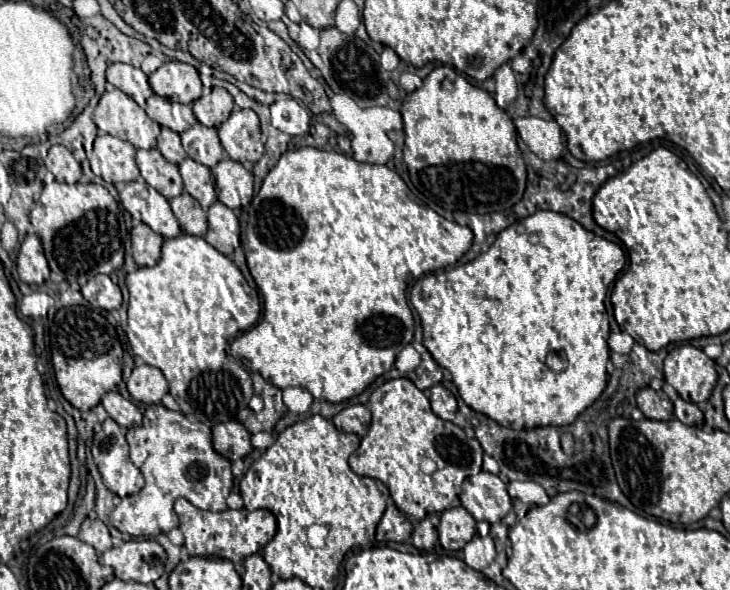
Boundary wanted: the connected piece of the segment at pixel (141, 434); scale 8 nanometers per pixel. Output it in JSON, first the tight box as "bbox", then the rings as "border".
{"bbox":[110,406,232,538],"border":[[[148,406],[144,422],[128,430],[130,458],[144,474],[146,486],[132,496],[126,496],[110,514],[110,522],[124,534],[154,538],[178,528],[174,502],[186,498],[202,510],[228,510],[226,498],[232,490],[232,464],[216,454],[210,440],[210,428],[202,422],[192,422],[182,412],[168,410],[166,406]]]}

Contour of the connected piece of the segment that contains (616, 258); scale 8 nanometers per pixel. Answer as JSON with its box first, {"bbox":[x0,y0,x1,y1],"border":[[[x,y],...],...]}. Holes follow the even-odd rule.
{"bbox":[410,210,626,430],"border":[[[538,210],[532,216],[526,216],[524,220],[504,228],[498,238],[494,240],[494,244],[488,248],[488,252],[476,256],[472,262],[450,268],[450,270],[438,270],[438,272],[430,272],[424,278],[416,280],[416,283],[410,289],[410,302],[416,312],[420,314],[422,320],[422,330],[424,330],[424,346],[428,348],[428,352],[432,354],[432,358],[446,368],[452,374],[452,382],[458,388],[462,400],[476,412],[486,414],[488,418],[492,418],[494,422],[498,422],[500,426],[506,428],[514,428],[514,430],[528,430],[528,428],[536,428],[536,426],[566,426],[572,424],[576,420],[576,416],[580,412],[584,412],[604,390],[606,386],[606,364],[610,360],[610,348],[608,348],[608,336],[610,336],[610,324],[608,324],[608,314],[606,314],[606,294],[608,288],[614,284],[618,272],[624,268],[626,264],[626,256],[624,250],[616,244],[610,242],[606,238],[596,236],[590,230],[584,230],[584,226],[580,226],[580,222],[568,218],[566,214],[556,214],[552,210]],[[550,352],[564,352],[566,354],[566,368],[562,372],[552,372],[546,366],[546,356]]]}

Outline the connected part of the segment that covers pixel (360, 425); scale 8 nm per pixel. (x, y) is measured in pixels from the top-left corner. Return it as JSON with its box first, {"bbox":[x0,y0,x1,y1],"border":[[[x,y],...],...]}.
{"bbox":[332,404,370,436],"border":[[[354,404],[354,406],[348,406],[342,412],[338,412],[332,418],[332,422],[336,428],[340,428],[344,432],[364,436],[370,426],[370,410],[364,404]]]}

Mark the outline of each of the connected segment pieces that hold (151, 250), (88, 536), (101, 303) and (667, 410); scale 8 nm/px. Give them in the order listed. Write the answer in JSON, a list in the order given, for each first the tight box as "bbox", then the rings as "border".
[{"bbox":[130,224,164,266],"border":[[[136,224],[130,232],[132,236],[132,256],[138,266],[154,266],[160,258],[162,242],[164,238],[156,232],[152,232],[150,226],[146,224]]]},{"bbox":[78,518,112,552],"border":[[[86,518],[80,526],[78,538],[82,542],[94,546],[98,552],[104,552],[104,550],[112,548],[112,536],[110,536],[106,524],[100,522],[98,518]]]},{"bbox":[82,274,122,310],"border":[[[98,274],[96,278],[90,278],[82,286],[82,296],[96,308],[102,310],[114,310],[122,304],[120,288],[110,280],[106,274]]]},{"bbox":[636,388,674,420],"border":[[[642,388],[636,394],[638,408],[642,414],[650,420],[672,420],[674,418],[674,406],[670,398],[662,390],[652,390],[652,388]]]}]

